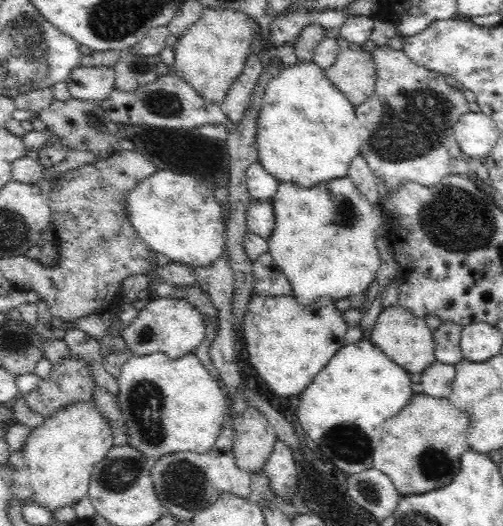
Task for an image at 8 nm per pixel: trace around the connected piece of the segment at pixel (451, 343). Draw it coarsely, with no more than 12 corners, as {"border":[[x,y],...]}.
{"border":[[447,321],[432,331],[437,362],[462,360],[462,325]]}

